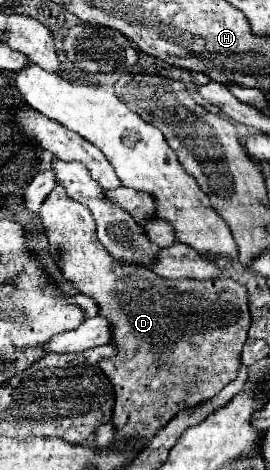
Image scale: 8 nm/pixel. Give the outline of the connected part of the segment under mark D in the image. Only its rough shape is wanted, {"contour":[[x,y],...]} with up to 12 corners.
{"contour":[[63,185],[51,257],[111,319],[117,437],[237,377],[249,291],[119,265]]}

